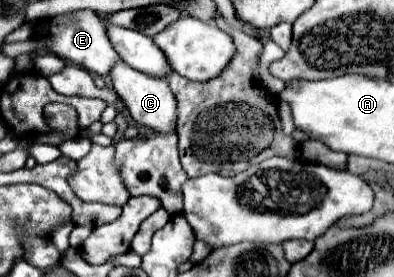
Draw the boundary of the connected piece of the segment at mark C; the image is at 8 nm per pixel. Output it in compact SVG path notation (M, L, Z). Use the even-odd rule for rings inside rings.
M124 62L114 66L110 78L112 78L116 94L124 100L130 116L138 124L142 124L142 126L146 126L146 128L150 128L154 132L162 132L162 134L176 128L176 120L178 120L178 116L176 116L176 98L172 96L172 90L170 90L166 80L144 76L142 72L130 68Z

